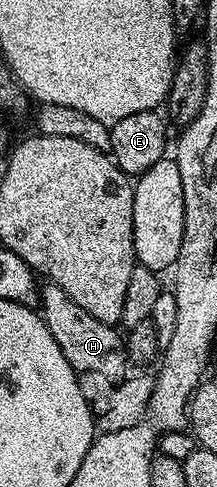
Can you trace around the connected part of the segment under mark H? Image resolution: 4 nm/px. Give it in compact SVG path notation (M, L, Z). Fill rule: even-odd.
M46 283L40 289L40 316L43 323L52 331L52 339L60 347L64 359L79 374L95 373L104 375L110 381L119 382L127 376L128 358L126 343L121 332L113 325L108 325L88 315L84 307L72 303L60 287Z

